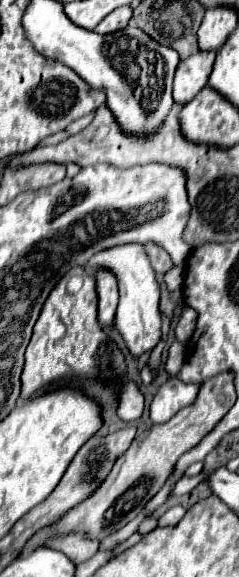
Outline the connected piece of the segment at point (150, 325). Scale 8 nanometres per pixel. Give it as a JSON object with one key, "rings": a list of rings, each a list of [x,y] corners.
{"rings":[[[119,245],[111,247],[107,251],[97,253],[89,259],[89,267],[107,267],[111,269],[119,279],[119,303],[123,307],[117,307],[115,315],[115,327],[121,331],[129,351],[133,355],[141,355],[143,351],[149,351],[157,345],[161,337],[161,315],[159,315],[159,283],[155,279],[155,271],[145,255],[143,245]]]}

